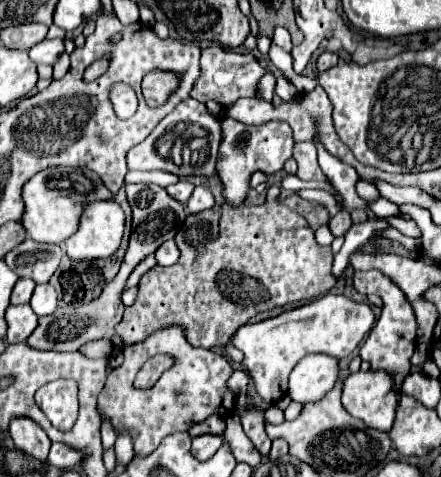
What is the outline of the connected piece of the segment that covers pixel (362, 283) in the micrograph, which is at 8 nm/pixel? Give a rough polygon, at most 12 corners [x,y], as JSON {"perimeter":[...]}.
{"perimeter":[[380,271],[354,273],[358,293],[384,301],[359,348],[372,371],[388,371],[400,393],[416,347],[404,293]]}

